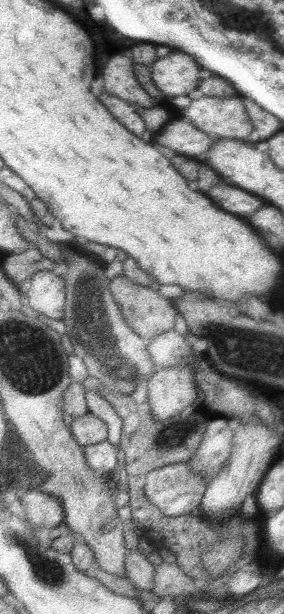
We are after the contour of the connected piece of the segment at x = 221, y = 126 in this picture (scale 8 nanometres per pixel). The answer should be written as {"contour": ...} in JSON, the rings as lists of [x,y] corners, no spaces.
{"contour":[[[201,97],[183,109],[183,119],[213,139],[245,141],[253,123],[237,97]]]}

